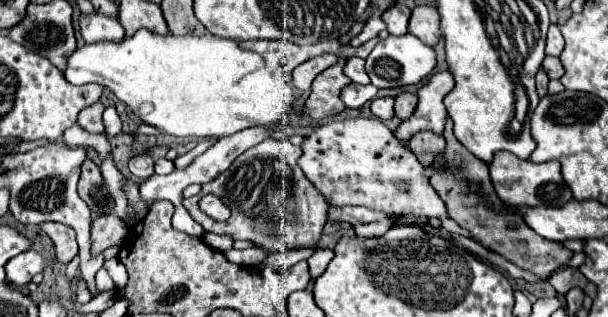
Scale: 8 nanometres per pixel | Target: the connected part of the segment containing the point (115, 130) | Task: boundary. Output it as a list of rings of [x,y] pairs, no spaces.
[[[114,106],[107,107],[103,112],[105,135],[107,138],[115,136],[122,131],[122,123]]]

